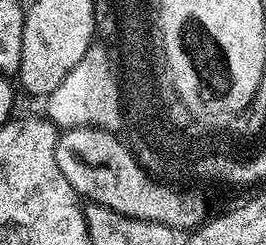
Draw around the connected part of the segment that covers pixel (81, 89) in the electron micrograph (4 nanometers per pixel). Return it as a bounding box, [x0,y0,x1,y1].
[46,49,123,133]

